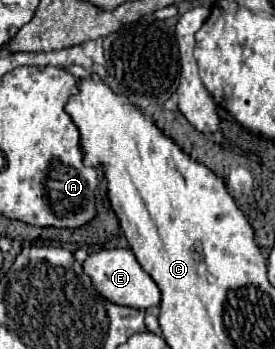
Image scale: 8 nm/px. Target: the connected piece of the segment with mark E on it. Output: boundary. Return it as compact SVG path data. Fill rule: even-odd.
M102 249L92 255L82 263L84 273L90 275L94 287L102 297L116 305L126 305L134 309L148 309L148 307L158 307L160 305L160 289L154 283L154 279L138 265L134 253L130 249Z

